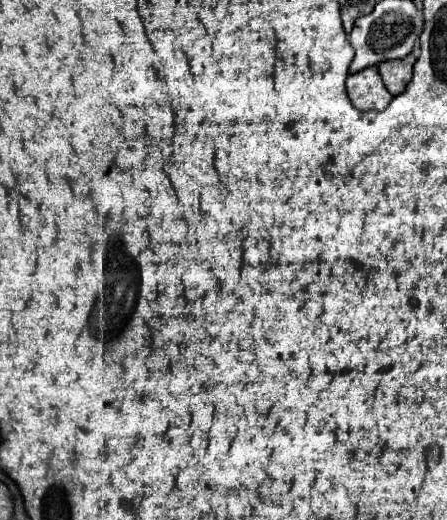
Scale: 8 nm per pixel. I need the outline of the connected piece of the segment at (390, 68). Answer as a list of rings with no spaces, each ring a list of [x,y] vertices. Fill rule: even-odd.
[[[409,54],[407,58],[403,60],[387,60],[383,64],[379,64],[379,72],[381,72],[381,78],[387,86],[387,90],[397,96],[405,90],[407,82],[411,80],[411,74],[413,74],[413,64],[415,64],[415,56]]]

